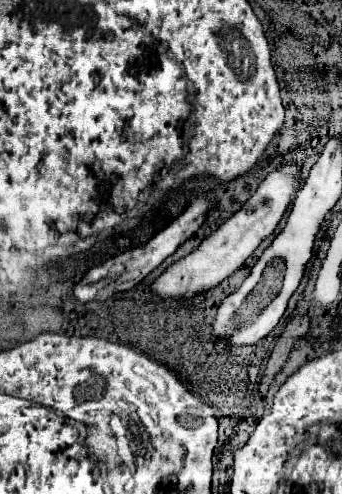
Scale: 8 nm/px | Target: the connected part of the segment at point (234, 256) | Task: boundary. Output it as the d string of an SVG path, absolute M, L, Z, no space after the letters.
M288 162L288 164L280 166L278 170L270 172L260 182L260 186L252 194L252 198L248 198L246 204L232 218L228 218L214 234L204 238L192 254L180 258L172 266L168 266L152 282L152 286L150 286L152 294L158 298L174 298L174 300L194 298L194 294L206 292L206 290L218 286L224 278L232 276L246 262L246 258L258 248L258 244L276 230L280 218L284 216L284 212L290 204L292 194L298 188L298 182L300 182L300 166L294 162Z

